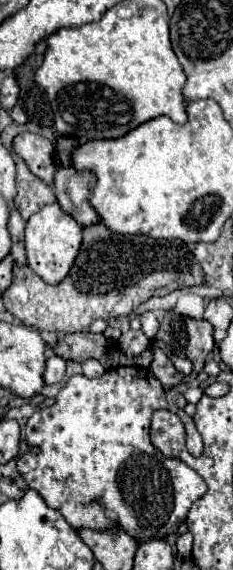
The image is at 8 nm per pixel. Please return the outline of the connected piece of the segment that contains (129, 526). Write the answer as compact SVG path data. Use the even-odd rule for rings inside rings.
M120 366L106 370L98 378L72 376L56 396L52 406L46 406L30 416L26 424L26 442L32 452L18 458L18 472L26 478L50 508L60 510L66 522L74 528L124 528L138 542L166 538L178 532L194 500L206 492L206 484L186 462L164 458L150 442L152 414L158 410L158 398L166 398L158 378L138 366Z

